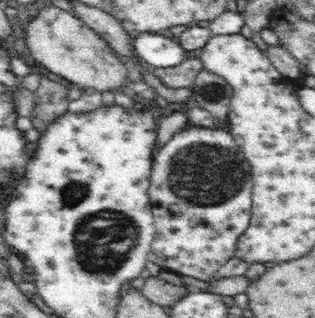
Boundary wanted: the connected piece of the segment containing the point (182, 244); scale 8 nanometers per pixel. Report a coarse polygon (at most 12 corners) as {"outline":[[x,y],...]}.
{"outline":[[225,129],[155,155],[149,261],[209,283],[251,225],[253,177]]}

